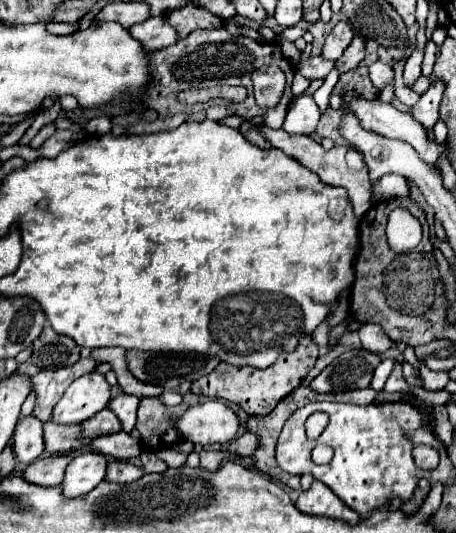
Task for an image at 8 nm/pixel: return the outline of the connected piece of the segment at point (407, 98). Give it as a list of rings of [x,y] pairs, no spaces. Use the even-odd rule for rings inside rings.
[[[402,60],[398,62],[393,68],[394,93],[402,103],[412,108],[417,103],[418,99],[420,98],[420,95],[418,95],[417,93],[413,93],[412,89],[404,86],[403,76],[402,76],[404,65],[405,62]]]

